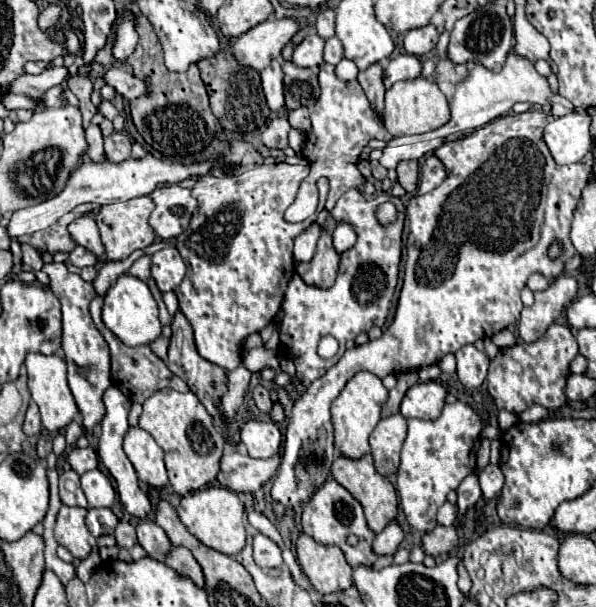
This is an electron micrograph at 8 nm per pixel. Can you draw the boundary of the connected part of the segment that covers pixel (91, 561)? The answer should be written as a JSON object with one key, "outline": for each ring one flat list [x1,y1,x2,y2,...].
{"outline":[[93,550,93,552,77,566,77,578,79,578,81,582,87,582,87,580,91,578,93,570,95,570,99,564,101,564,101,558,99,558,97,550]]}

